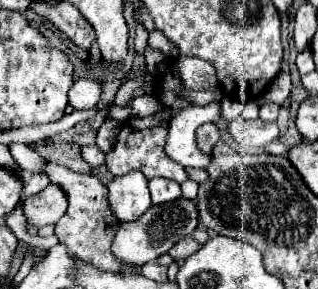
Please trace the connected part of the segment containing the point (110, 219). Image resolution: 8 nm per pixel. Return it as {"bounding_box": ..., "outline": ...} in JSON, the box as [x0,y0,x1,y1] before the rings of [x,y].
{"bounding_box":[43,163,135,271],"outline":[[[45,163],[43,175],[47,175],[51,183],[59,185],[69,201],[67,213],[55,225],[55,235],[59,243],[63,243],[71,253],[79,255],[83,261],[99,267],[101,271],[135,271],[131,267],[119,267],[119,263],[115,263],[115,259],[111,257],[109,247],[111,239],[115,237],[115,227],[119,227],[119,221],[115,221],[115,215],[111,215],[111,209],[107,207],[107,187],[95,175],[75,173],[57,163]]]}

